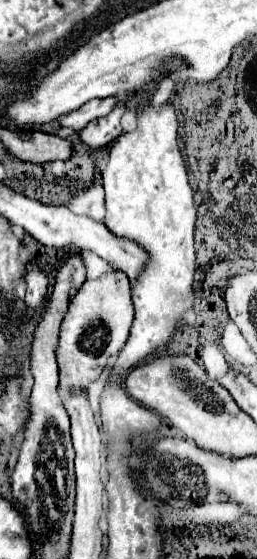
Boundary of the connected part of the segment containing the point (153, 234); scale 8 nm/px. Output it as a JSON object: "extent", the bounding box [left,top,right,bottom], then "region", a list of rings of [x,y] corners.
{"extent":[103,102,195,374],"region":[[[143,102],[137,108],[137,128],[121,134],[113,142],[109,164],[103,170],[107,228],[117,236],[135,240],[151,254],[133,290],[135,320],[113,368],[115,374],[145,362],[155,348],[167,344],[175,328],[183,322],[183,312],[193,306],[195,202],[185,160],[177,144],[177,128],[179,120],[169,102],[157,106]]]}

